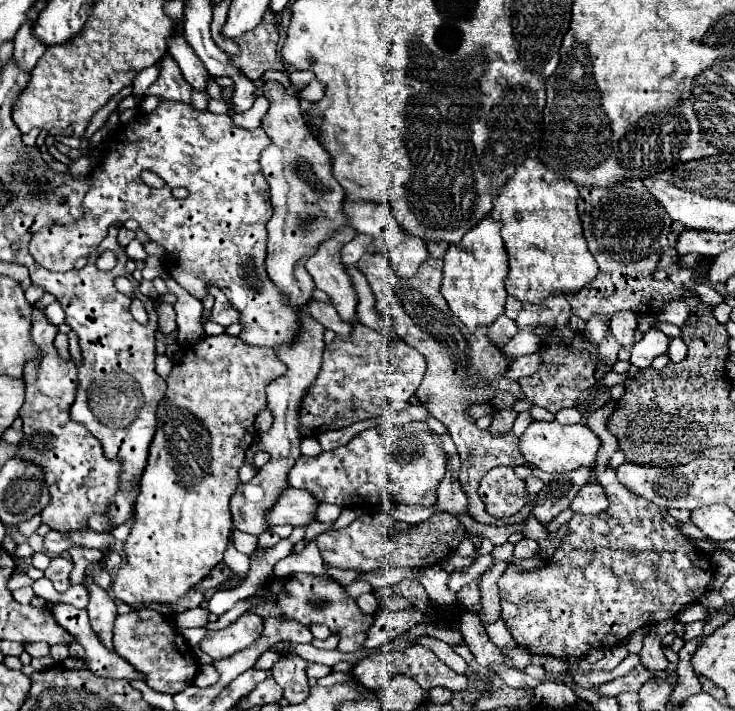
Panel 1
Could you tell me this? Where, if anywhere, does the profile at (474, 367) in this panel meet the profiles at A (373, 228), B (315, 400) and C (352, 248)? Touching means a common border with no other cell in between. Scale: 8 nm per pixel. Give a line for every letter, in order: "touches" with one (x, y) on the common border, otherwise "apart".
A: touches (393, 268)
B: touches (412, 348)
C: touches (361, 257)

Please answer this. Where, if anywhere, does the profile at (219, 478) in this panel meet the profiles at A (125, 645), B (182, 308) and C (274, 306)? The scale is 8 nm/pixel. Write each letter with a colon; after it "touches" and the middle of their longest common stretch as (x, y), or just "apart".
A: touches (140, 609)
B: touches (193, 342)
C: touches (255, 345)

